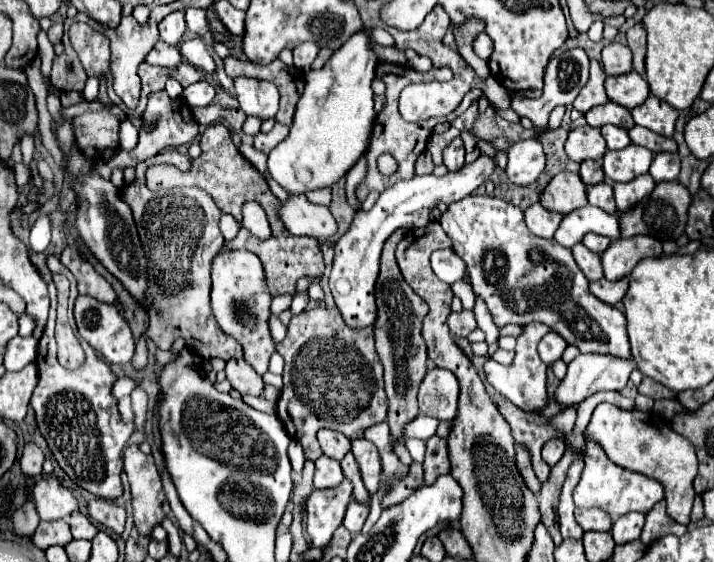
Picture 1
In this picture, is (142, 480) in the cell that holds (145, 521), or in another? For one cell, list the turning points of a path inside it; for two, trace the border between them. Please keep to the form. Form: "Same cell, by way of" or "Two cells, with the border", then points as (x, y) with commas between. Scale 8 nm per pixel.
Same cell, by way of (148, 520)

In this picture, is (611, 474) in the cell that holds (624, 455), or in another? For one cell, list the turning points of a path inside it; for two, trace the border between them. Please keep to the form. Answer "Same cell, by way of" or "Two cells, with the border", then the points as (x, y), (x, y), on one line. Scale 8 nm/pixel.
Two cells, with the border (585, 442), (597, 443), (612, 463), (636, 473), (643, 473), (653, 480), (659, 481), (663, 485), (665, 498)

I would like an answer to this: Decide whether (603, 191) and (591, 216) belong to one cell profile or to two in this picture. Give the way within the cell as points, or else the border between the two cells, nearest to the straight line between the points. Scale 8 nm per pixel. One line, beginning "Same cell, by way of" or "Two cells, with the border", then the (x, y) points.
Two cells, with the border (588, 204), (593, 205), (594, 207), (599, 207), (600, 209), (603, 209), (606, 213), (617, 214)

